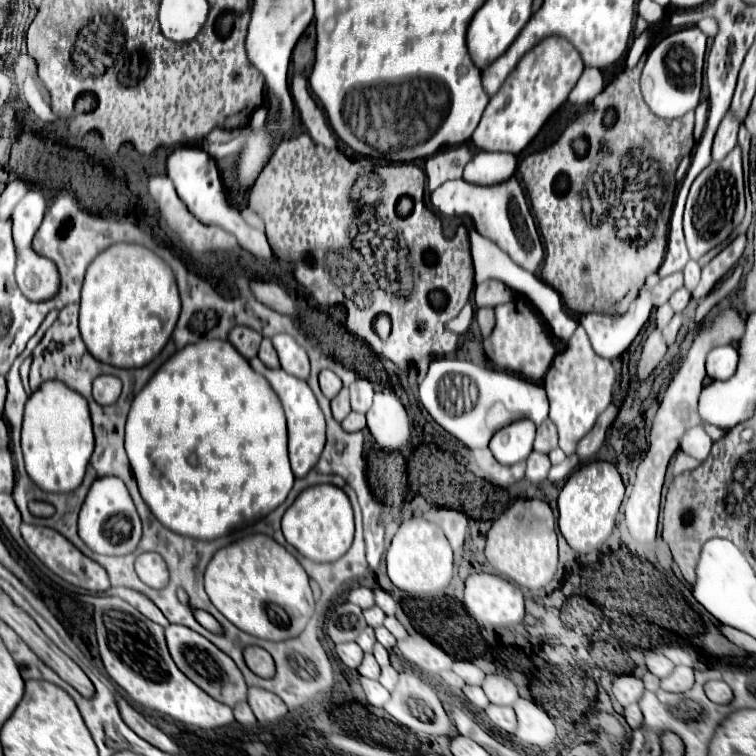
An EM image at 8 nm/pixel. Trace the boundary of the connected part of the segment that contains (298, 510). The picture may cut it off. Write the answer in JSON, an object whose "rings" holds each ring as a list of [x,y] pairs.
{"rings":[[[319,484],[305,488],[297,500],[287,508],[281,520],[285,540],[297,548],[299,554],[313,562],[335,562],[351,546],[354,539],[355,523],[353,508],[347,494],[333,484]]]}

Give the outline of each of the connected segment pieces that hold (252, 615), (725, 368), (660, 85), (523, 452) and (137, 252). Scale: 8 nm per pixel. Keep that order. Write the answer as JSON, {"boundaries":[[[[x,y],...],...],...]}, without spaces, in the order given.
{"boundaries":[[[[251,534],[217,550],[205,570],[205,592],[239,630],[273,642],[299,636],[315,608],[303,566],[265,534]]],[[[717,346],[707,354],[707,376],[711,380],[727,380],[737,368],[737,350],[733,346]]],[[[691,26],[669,34],[649,50],[641,76],[641,92],[653,114],[657,114],[659,118],[679,118],[685,112],[697,108],[701,94],[701,68],[705,44],[707,36],[697,26]]],[[[517,420],[505,428],[501,428],[489,442],[489,448],[497,462],[511,466],[527,460],[533,450],[535,440],[535,424],[531,420]]],[[[113,244],[87,268],[79,330],[87,350],[117,368],[141,368],[167,344],[181,310],[173,270],[153,250],[141,244]]]]}

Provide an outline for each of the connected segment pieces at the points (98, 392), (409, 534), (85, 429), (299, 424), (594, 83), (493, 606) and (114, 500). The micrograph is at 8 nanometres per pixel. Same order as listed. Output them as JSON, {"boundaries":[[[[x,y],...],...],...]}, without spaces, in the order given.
{"boundaries":[[[[99,376],[93,382],[93,398],[101,406],[109,406],[117,402],[117,382],[121,382],[115,376]]],[[[411,518],[399,526],[397,534],[391,540],[385,560],[387,560],[387,574],[389,574],[391,582],[399,590],[407,592],[409,596],[439,592],[439,590],[447,588],[453,578],[451,546],[443,534],[443,530],[437,524],[427,522],[425,518]]],[[[43,382],[25,404],[21,430],[25,468],[31,480],[45,492],[73,492],[93,454],[93,430],[87,400],[63,382]]],[[[259,358],[249,360],[251,366],[263,374],[269,384],[273,386],[273,390],[277,392],[283,408],[285,408],[285,416],[287,416],[287,430],[289,430],[289,460],[291,460],[291,470],[295,474],[295,478],[303,478],[319,460],[323,446],[325,446],[325,418],[323,412],[317,404],[315,394],[311,392],[311,388],[307,386],[307,382],[293,378],[291,374],[287,374],[283,368],[271,370],[265,364],[261,364]]],[[[587,66],[579,78],[579,84],[571,90],[569,102],[587,104],[601,92],[601,70]]],[[[479,572],[479,574],[471,574],[465,582],[465,608],[469,612],[469,616],[479,624],[479,626],[515,626],[523,622],[525,616],[525,606],[523,606],[523,592],[511,584],[509,580],[495,576],[495,574],[487,574],[487,572]]],[[[103,476],[93,482],[79,512],[79,536],[97,554],[125,556],[137,548],[141,540],[141,520],[121,478]]]]}

